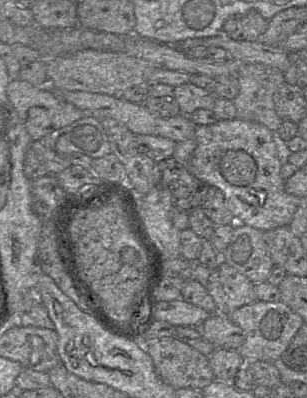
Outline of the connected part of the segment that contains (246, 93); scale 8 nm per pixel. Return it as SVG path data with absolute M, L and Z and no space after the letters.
M246 63L240 64L237 80L236 118L262 124L276 133L282 120L275 111L273 94L285 82L283 73L261 63Z

